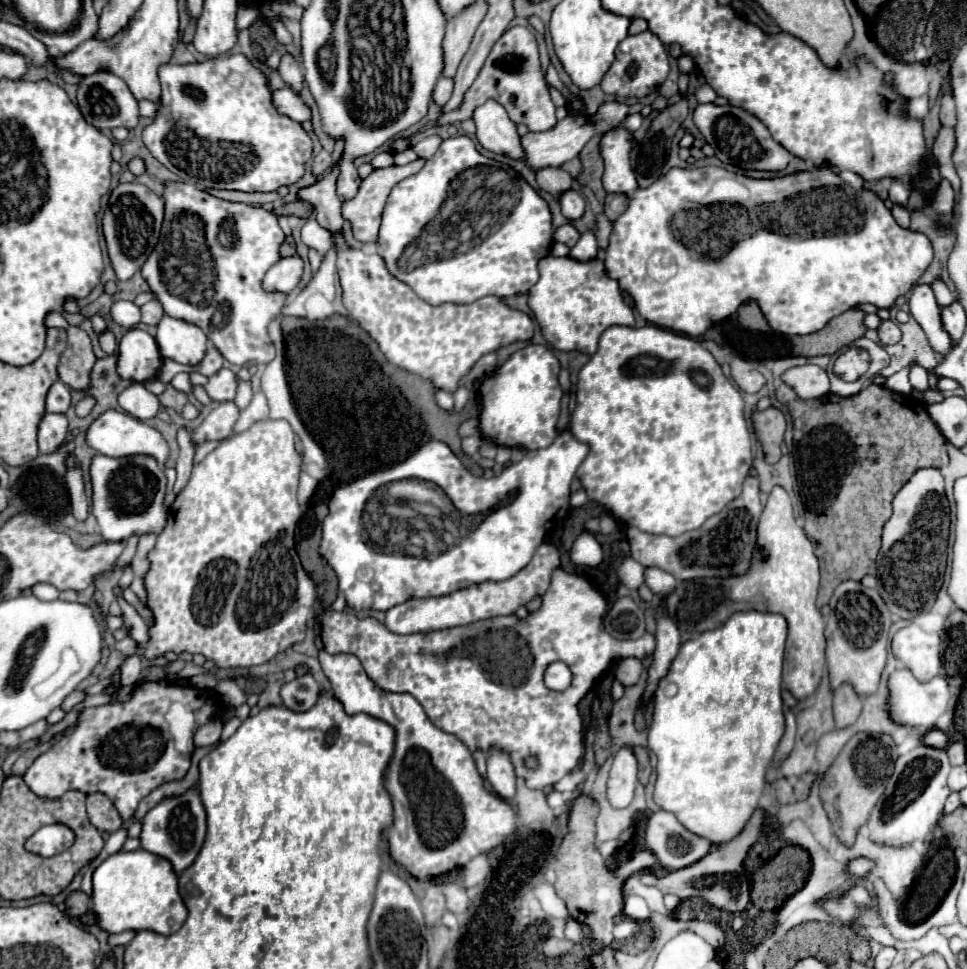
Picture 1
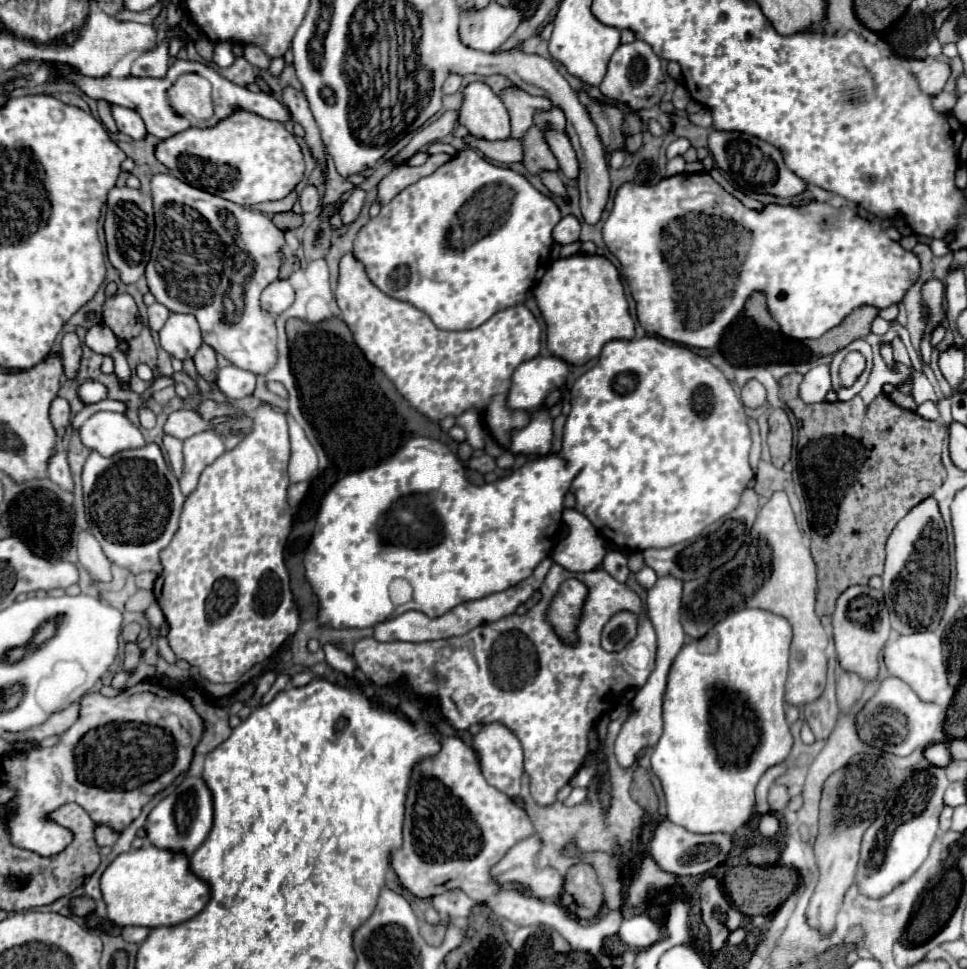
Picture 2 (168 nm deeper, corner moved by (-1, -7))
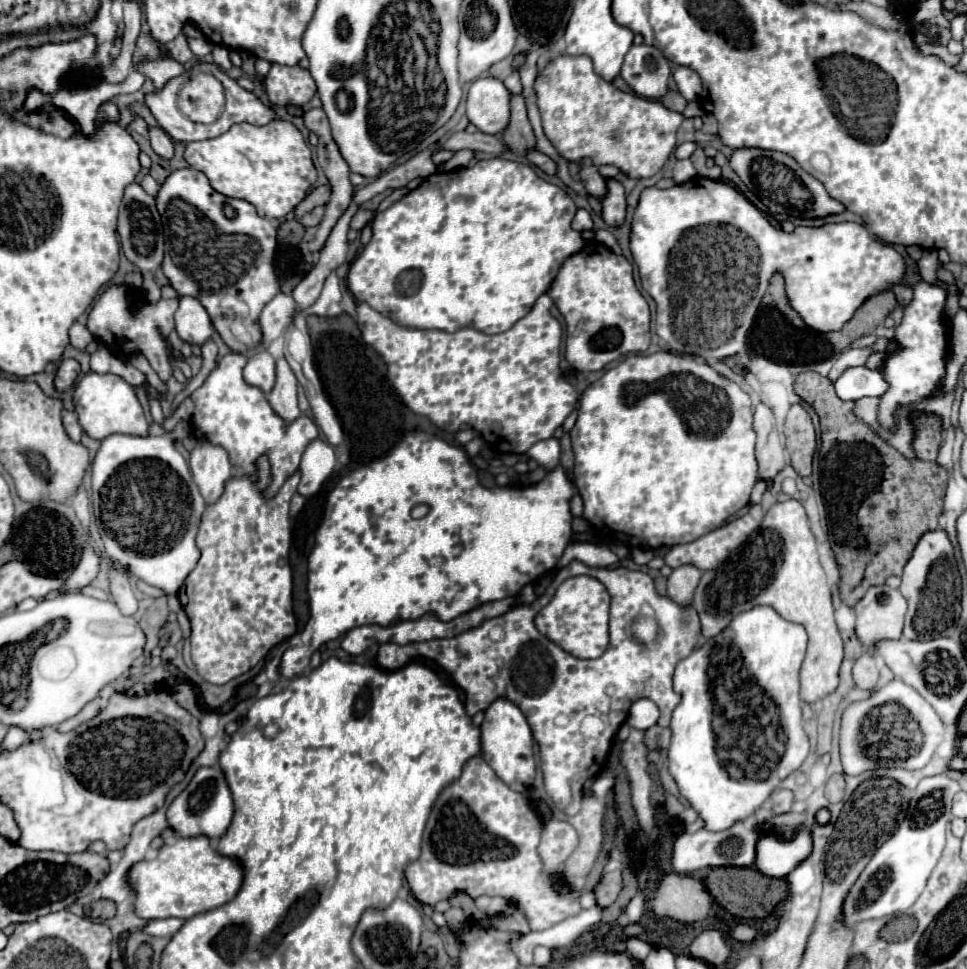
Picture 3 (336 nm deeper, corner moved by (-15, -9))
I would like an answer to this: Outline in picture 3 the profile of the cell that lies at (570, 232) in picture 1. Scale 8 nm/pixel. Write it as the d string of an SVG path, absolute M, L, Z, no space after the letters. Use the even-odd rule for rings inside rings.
M579 209L577 215L575 215L575 219L573 219L573 227L575 227L575 231L587 231L587 229L593 229L593 221L591 221L589 211Z

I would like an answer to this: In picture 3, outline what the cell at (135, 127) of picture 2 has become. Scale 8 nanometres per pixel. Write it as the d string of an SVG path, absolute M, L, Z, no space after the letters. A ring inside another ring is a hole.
M151 127L151 129L149 129L149 139L151 139L153 151L155 151L159 157L163 157L163 159L171 159L171 157L173 157L173 141L171 141L171 137L169 137L163 129Z

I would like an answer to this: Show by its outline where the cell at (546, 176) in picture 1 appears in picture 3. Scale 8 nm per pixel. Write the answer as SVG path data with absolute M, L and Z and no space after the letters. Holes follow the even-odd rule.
M511 95L511 119L503 131L503 137L517 155L525 155L527 149L535 149L535 135L527 119L523 95Z

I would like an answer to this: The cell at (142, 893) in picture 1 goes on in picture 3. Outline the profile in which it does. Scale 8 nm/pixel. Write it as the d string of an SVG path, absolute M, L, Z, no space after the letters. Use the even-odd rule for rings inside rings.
M197 835L197 837L179 837L171 845L163 845L153 861L141 861L129 871L129 883L137 891L137 903L135 903L135 913L143 919L167 919L167 917L181 917L189 919L197 913L211 911L215 907L225 905L231 901L241 883L243 883L243 865L235 857L221 855L213 845L207 835Z

